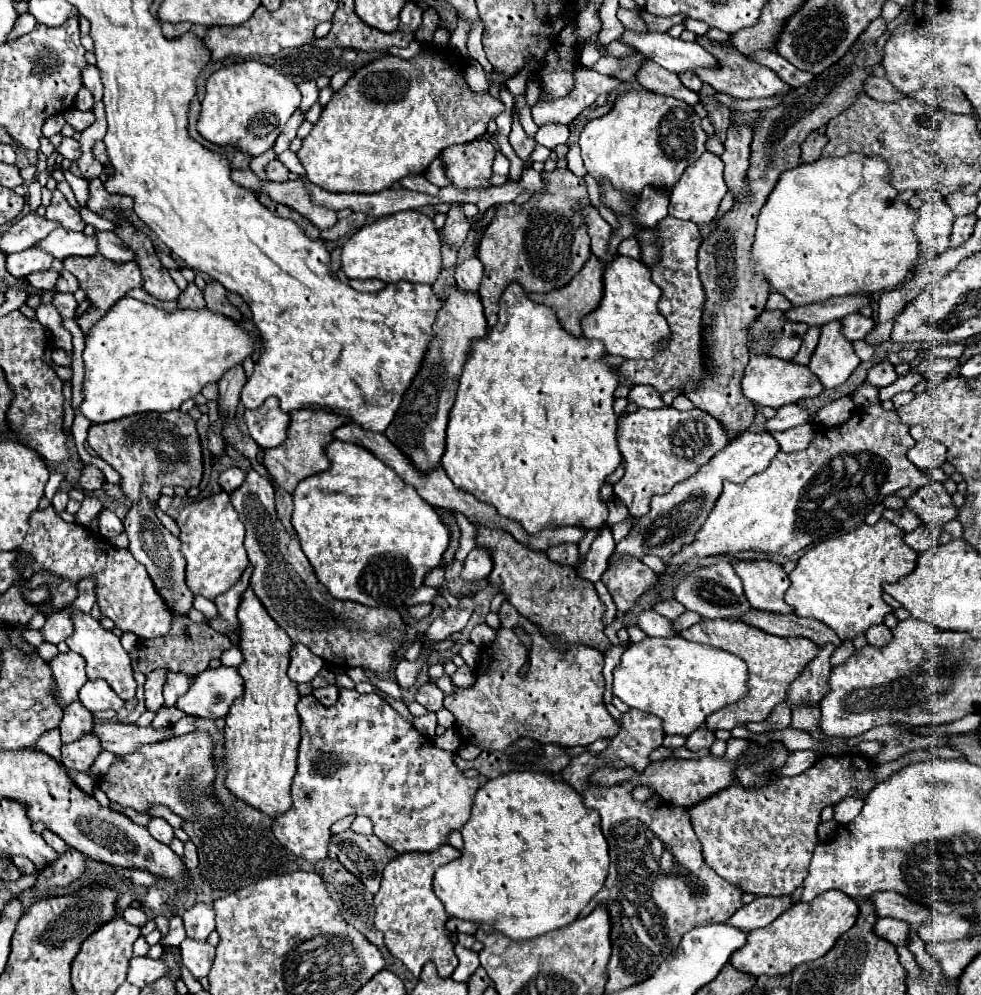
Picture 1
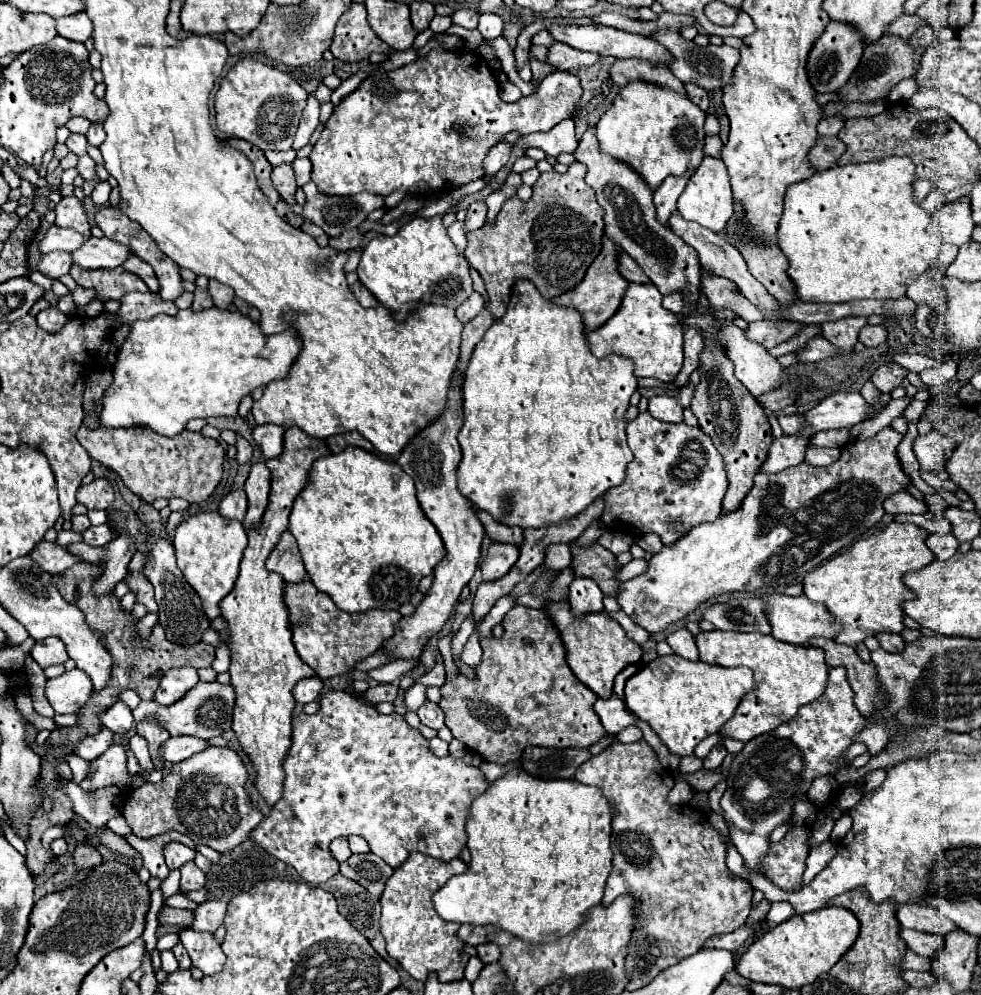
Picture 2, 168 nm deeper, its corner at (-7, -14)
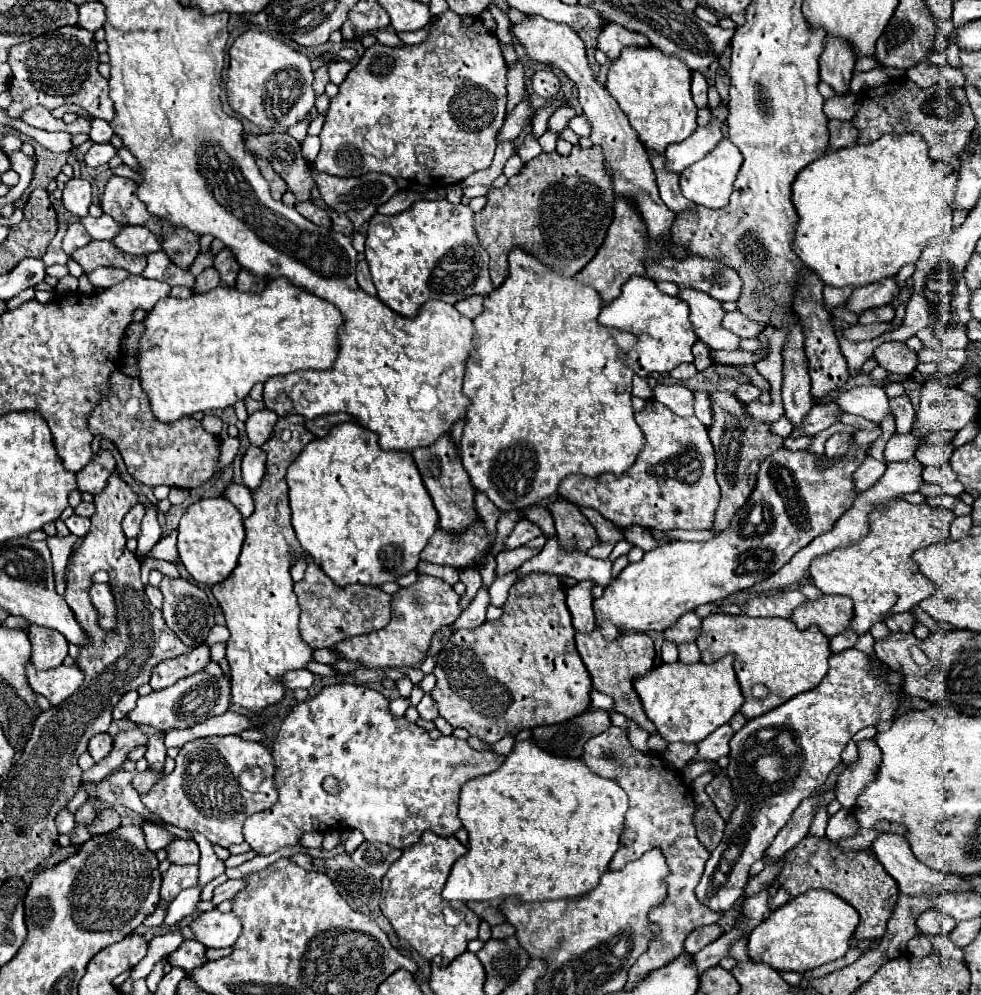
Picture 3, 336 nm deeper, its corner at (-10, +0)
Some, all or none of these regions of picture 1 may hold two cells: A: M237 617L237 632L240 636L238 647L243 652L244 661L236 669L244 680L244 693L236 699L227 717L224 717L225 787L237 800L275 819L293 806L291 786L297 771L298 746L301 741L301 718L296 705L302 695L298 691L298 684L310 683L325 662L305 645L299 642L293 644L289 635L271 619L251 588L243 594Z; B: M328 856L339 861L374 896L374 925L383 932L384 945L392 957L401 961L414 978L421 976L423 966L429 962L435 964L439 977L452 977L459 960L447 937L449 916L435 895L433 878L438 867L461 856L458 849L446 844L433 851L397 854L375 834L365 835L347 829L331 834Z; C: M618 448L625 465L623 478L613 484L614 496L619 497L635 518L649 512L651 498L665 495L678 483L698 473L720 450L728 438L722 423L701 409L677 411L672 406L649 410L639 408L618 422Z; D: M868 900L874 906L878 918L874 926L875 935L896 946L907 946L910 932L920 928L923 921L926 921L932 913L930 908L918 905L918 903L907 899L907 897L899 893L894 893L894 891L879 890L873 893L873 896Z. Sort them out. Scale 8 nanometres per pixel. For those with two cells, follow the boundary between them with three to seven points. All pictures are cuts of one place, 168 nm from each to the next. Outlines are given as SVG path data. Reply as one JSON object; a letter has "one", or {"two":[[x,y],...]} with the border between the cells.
{"A":{"two":[[294,644],[290,648],[286,673],[297,684]]},"B":{"two":[[398,854],[382,870],[379,888],[374,895]]},"C":"one","D":{"two":[[878,918],[899,918],[907,922],[914,929]]}}

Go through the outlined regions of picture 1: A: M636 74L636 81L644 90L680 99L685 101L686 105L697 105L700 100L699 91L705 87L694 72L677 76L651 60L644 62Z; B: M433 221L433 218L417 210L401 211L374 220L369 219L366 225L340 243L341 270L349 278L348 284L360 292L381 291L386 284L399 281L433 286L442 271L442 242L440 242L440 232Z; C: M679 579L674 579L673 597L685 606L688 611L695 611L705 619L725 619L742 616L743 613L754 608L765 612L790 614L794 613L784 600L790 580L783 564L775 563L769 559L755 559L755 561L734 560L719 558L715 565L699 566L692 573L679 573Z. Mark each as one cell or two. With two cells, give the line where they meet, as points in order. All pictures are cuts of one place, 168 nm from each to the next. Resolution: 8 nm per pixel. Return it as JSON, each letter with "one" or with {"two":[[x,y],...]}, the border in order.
{"A":{"two":[[679,76],[678,78],[689,89],[698,93]]},"B":{"two":[[350,280],[355,278],[379,278],[385,284]]},"C":{"two":[[731,559],[731,566],[740,580],[743,594],[752,607]]}}

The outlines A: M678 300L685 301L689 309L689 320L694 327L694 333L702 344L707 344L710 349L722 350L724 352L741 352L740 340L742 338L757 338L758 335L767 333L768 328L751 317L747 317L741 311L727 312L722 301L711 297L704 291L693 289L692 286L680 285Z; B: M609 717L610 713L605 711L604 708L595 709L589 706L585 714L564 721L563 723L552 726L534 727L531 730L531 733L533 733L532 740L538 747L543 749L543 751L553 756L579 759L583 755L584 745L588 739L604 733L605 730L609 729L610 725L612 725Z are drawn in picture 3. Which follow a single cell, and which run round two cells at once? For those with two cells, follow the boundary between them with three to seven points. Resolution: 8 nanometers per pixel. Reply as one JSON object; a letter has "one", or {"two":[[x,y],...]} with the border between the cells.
{"A":{"two":[[728,312],[723,317],[723,325],[741,336]]},"B":"one"}

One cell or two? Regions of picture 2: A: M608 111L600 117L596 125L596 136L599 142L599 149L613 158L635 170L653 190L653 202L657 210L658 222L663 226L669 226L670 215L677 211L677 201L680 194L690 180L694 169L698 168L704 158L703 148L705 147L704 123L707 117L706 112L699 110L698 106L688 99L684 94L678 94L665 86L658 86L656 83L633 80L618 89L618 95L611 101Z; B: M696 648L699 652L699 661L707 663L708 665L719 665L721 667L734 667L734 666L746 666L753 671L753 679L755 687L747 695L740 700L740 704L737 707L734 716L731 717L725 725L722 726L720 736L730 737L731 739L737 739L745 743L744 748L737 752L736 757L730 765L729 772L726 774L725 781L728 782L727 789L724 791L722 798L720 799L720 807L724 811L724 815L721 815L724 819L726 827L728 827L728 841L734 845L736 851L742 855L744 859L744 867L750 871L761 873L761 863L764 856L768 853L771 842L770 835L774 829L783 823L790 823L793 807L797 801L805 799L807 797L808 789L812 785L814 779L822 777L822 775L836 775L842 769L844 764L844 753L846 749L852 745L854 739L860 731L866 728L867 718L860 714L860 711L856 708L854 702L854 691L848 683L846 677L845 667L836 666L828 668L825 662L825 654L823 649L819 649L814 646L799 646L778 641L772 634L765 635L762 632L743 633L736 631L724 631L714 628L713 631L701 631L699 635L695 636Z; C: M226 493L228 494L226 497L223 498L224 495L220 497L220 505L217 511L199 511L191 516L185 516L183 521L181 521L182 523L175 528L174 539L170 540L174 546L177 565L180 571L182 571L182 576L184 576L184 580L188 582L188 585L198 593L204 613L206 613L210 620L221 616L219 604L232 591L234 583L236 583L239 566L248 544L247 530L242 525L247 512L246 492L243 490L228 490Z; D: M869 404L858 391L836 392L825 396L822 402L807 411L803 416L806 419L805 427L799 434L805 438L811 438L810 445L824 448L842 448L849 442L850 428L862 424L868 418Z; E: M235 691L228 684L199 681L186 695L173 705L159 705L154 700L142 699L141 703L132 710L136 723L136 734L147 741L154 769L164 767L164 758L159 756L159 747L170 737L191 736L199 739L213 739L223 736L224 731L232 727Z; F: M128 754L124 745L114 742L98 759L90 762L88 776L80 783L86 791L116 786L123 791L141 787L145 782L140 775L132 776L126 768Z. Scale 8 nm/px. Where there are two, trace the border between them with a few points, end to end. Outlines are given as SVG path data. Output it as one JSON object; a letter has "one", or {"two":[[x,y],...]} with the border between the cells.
{"A":{"two":[[693,169],[691,168],[683,174],[670,174],[653,190]]},"B":{"two":[[829,668],[821,694],[803,704],[792,718],[745,743]]},"C":{"two":[[217,509],[221,516],[233,518],[241,522]]},"D":{"two":[[849,428],[819,430],[812,438]]},"E":{"two":[[136,724],[145,719],[150,720],[159,724],[170,736]]},"F":"one"}

